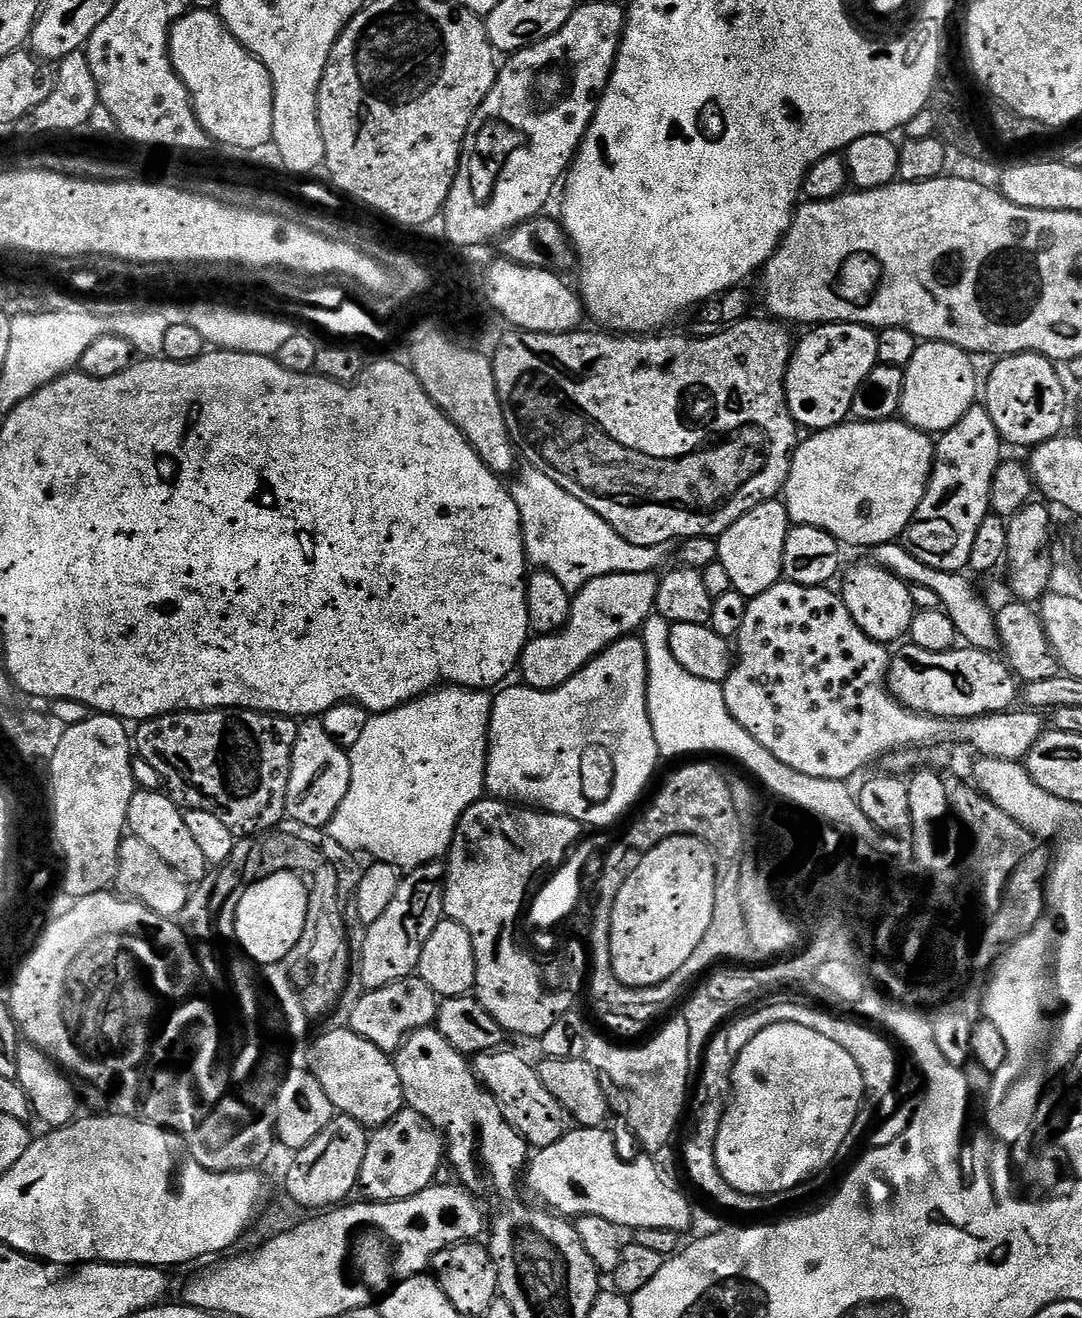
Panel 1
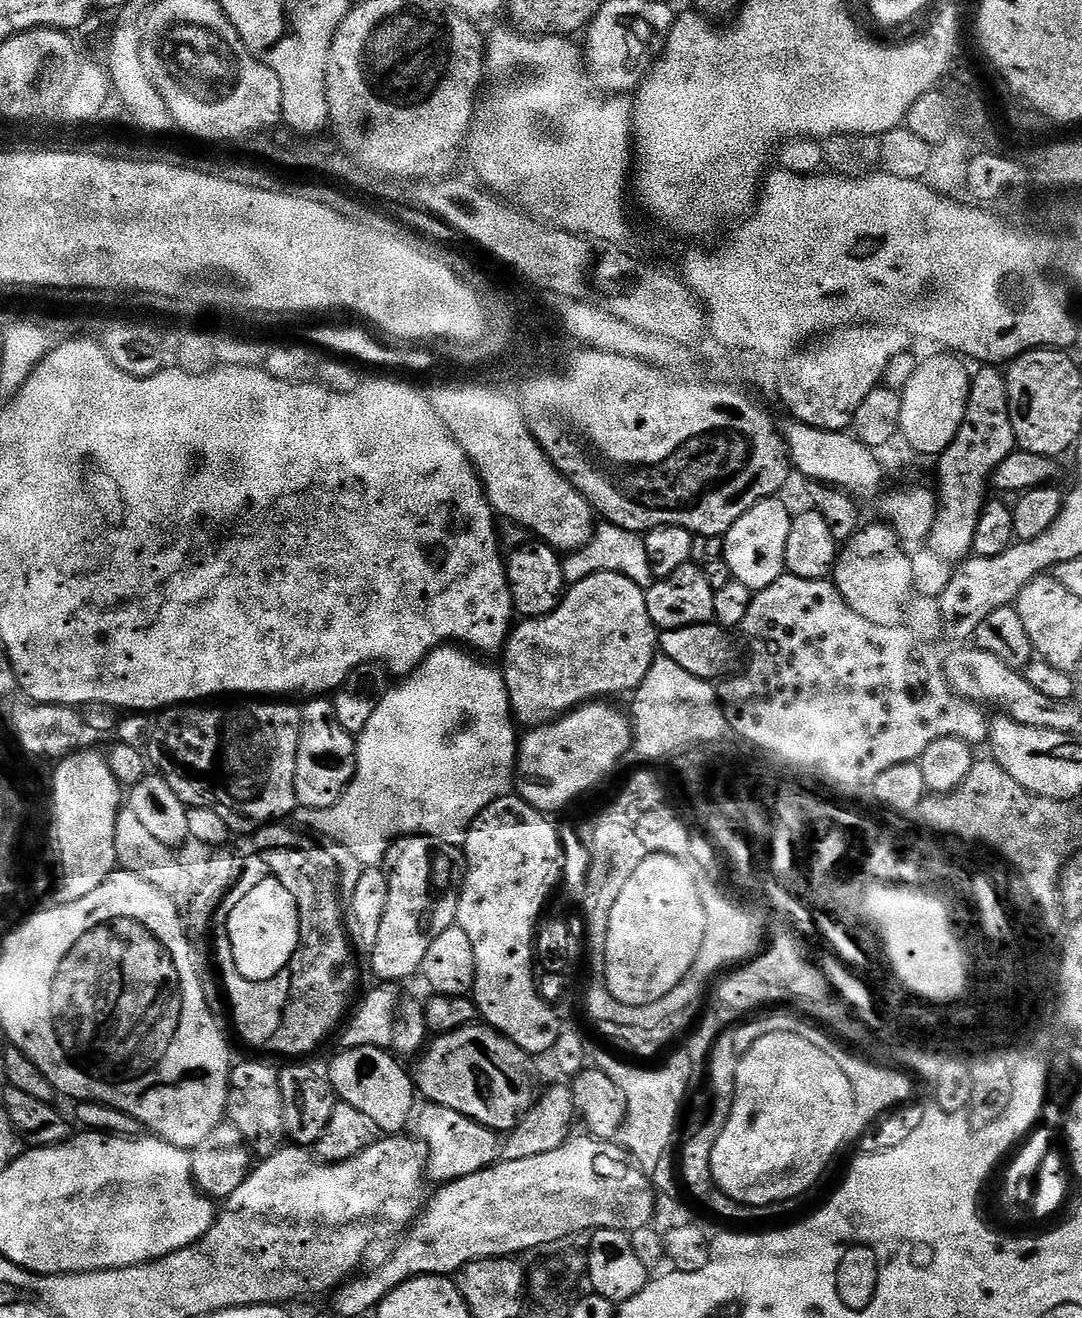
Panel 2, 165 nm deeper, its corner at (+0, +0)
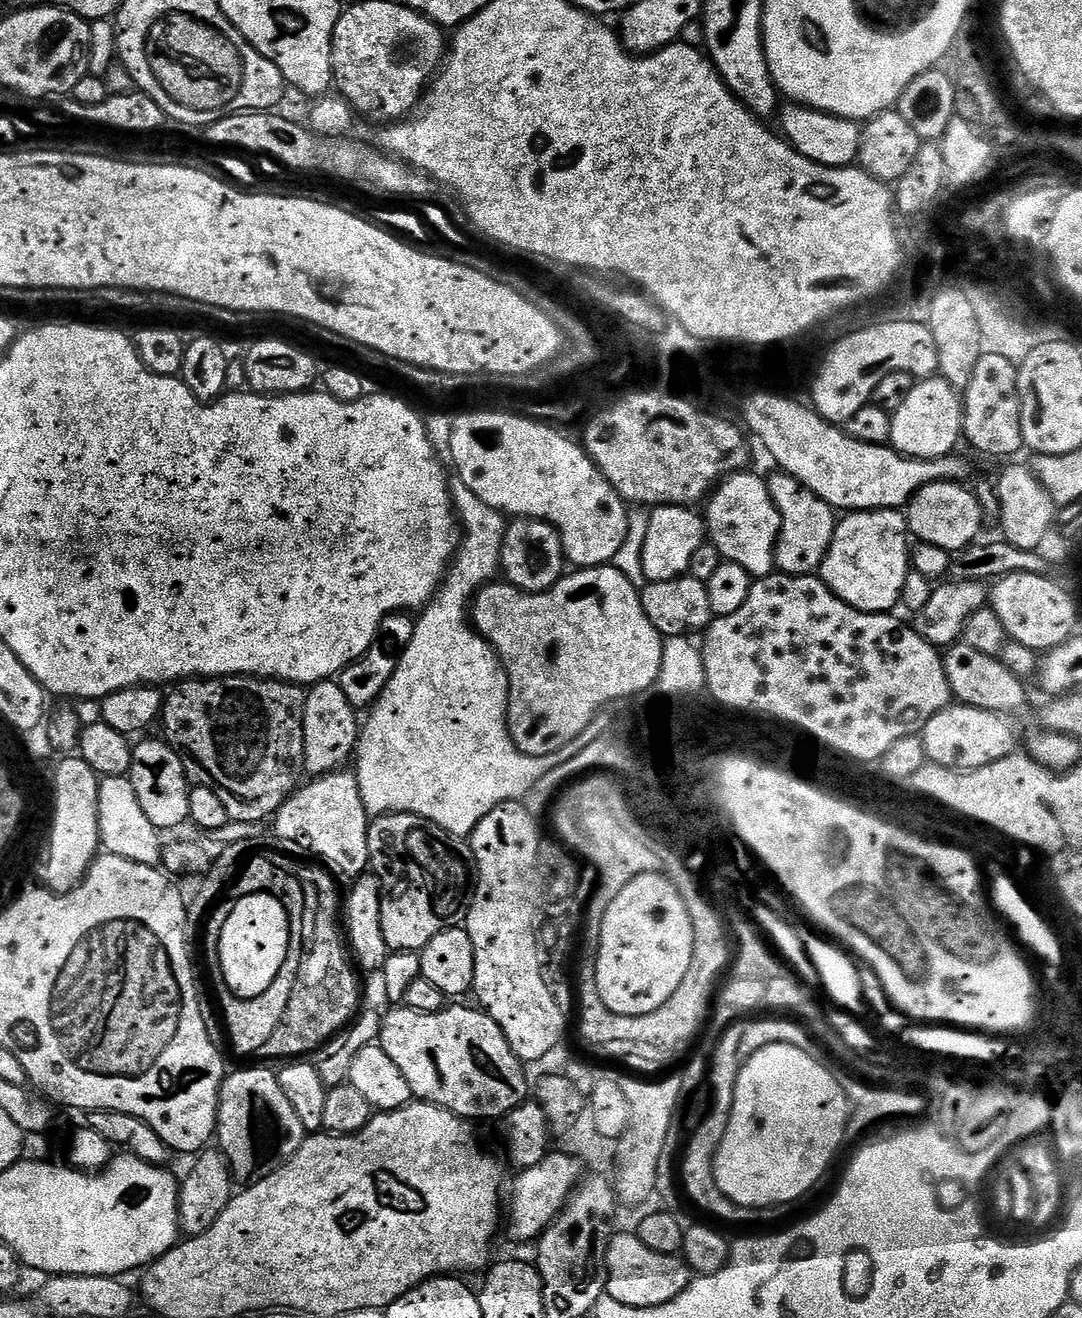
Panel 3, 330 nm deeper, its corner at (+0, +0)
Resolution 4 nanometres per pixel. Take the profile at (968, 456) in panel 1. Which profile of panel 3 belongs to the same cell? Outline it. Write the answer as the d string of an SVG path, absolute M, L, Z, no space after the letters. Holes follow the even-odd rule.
M999 354L978 358L969 386L962 394L964 406L963 439L984 456L1012 456L1024 448L1022 406L1018 390L1019 367Z

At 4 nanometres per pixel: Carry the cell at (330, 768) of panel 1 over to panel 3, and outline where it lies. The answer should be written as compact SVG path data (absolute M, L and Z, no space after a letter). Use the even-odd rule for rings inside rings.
M335 679L322 680L307 689L304 707L304 766L309 777L326 776L345 767L353 759L356 742L360 738L361 721L356 721L357 709L346 702L342 686Z

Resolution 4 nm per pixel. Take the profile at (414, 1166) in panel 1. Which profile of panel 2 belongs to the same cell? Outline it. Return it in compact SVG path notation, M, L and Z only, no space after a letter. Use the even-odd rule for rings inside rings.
M428 1102L423 1106L425 1108L421 1107L415 1117L414 1128L416 1124L424 1139L422 1148L426 1153L426 1176L429 1181L437 1180L435 1183L440 1186L451 1184L454 1180L461 1180L484 1168L490 1168L501 1159L504 1146L501 1133L441 1104Z

